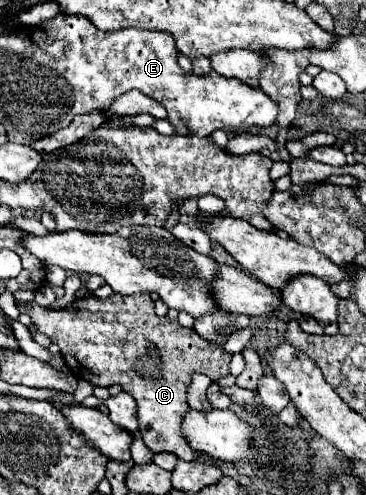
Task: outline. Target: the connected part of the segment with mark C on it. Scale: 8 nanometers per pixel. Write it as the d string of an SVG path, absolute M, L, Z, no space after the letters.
M112 293L106 299L100 299L96 295L88 295L82 299L76 299L64 309L54 309L46 311L38 303L16 303L22 313L28 313L32 317L32 323L36 329L44 335L48 335L58 347L60 353L70 367L72 375L78 379L86 379L92 385L98 387L110 387L114 383L122 385L122 391L130 393L136 403L138 403L138 425L140 425L140 435L148 449L154 453L168 451L178 455L182 461L202 461L202 463L218 463L210 455L202 451L194 451L186 437L182 435L182 419L186 411L190 411L190 405L186 401L186 391L192 381L194 373L202 373L210 377L212 381L218 381L226 377L228 365L232 355L226 353L222 347L212 345L210 341L202 339L194 329L182 327L178 321L170 321L168 317L158 317L154 313L154 303L150 295L138 293L138 295L118 295Z

